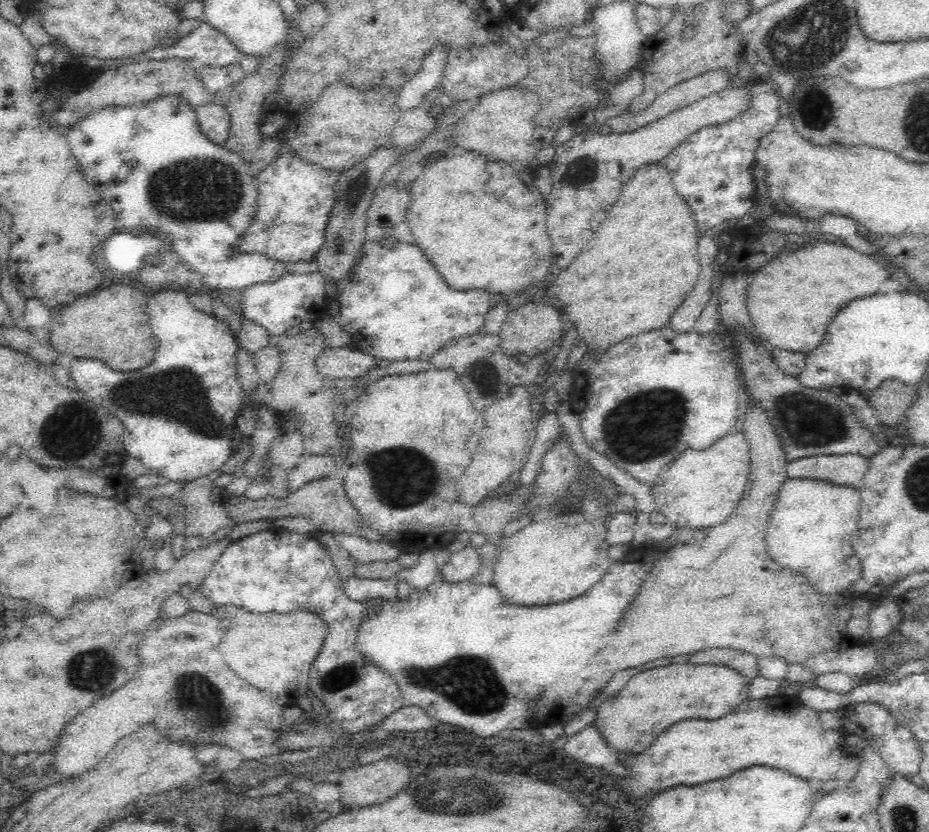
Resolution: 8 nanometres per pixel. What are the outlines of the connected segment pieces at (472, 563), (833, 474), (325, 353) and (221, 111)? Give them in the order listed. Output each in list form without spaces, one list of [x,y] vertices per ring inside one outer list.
[[[466,538],[466,546],[450,555],[450,560],[440,568],[439,580],[446,583],[470,581],[478,576],[482,566],[481,554]]]
[[[810,455],[788,463],[788,479],[814,479],[838,486],[856,487],[866,474],[869,461],[862,455]]]
[[[346,347],[326,348],[315,358],[314,364],[320,375],[339,381],[346,378],[360,378],[376,367],[370,354]]]
[[[206,103],[195,108],[202,134],[217,145],[228,142],[230,117],[223,105]]]

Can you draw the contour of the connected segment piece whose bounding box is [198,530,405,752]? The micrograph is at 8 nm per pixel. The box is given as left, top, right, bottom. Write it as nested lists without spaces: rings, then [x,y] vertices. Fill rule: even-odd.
[[[264,530],[240,538],[224,548],[210,572],[199,586],[198,592],[210,598],[215,605],[232,605],[256,614],[289,613],[293,610],[310,611],[320,615],[328,625],[327,637],[322,649],[310,669],[309,690],[320,698],[329,710],[330,718],[320,721],[317,726],[304,723],[295,729],[285,729],[277,738],[277,745],[286,750],[308,750],[312,746],[330,746],[341,734],[356,734],[362,728],[372,726],[386,715],[396,712],[405,705],[396,681],[379,666],[364,658],[357,648],[357,636],[365,614],[370,610],[379,611],[382,598],[351,600],[344,592],[345,582],[339,577],[334,561],[326,547],[314,536],[286,530]]]

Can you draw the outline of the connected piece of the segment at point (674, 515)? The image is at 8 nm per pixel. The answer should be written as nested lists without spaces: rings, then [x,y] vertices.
[[[737,428],[708,450],[686,450],[667,466],[651,488],[656,509],[674,529],[703,529],[726,522],[746,490],[751,469],[749,444]]]

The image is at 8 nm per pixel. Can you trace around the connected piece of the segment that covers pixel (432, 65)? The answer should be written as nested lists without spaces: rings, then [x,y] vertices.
[[[438,45],[424,57],[420,70],[398,90],[398,96],[396,96],[398,111],[426,106],[426,98],[440,84],[448,54],[448,47]]]

